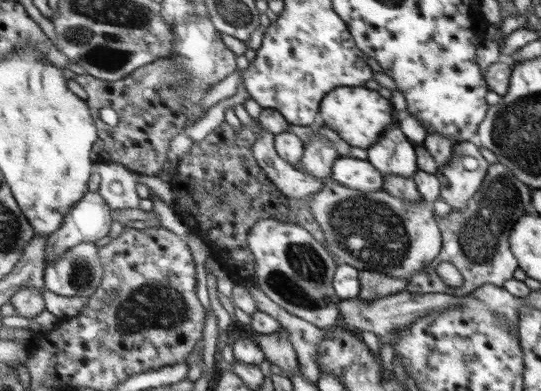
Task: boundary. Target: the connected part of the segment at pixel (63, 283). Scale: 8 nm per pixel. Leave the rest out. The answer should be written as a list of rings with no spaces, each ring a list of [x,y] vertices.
[[[94,241],[83,242],[47,260],[45,286],[60,296],[91,297],[104,282],[104,267]]]

